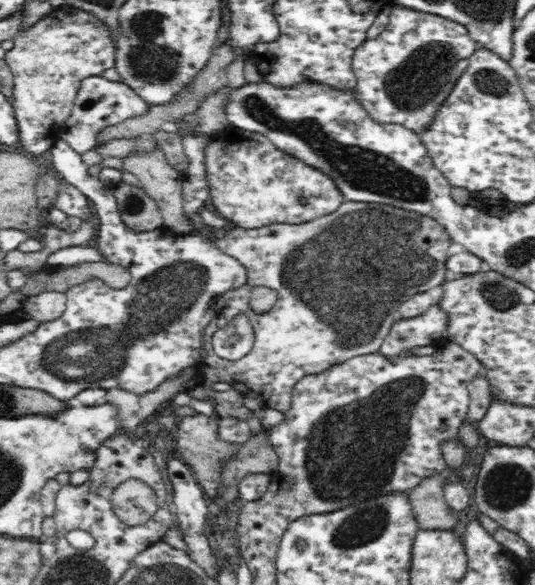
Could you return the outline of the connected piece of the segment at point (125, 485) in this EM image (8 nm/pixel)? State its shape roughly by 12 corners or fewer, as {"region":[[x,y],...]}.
{"region":[[140,479],[118,486],[113,513],[128,527],[140,526],[146,498],[156,496]]}

